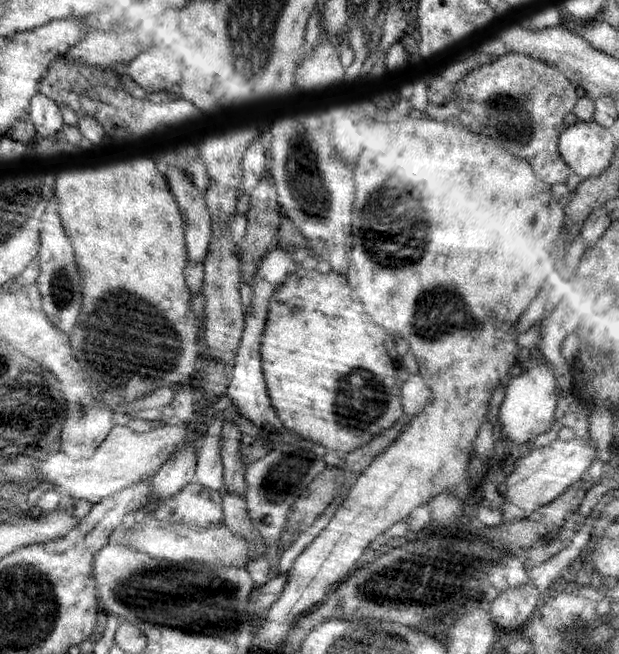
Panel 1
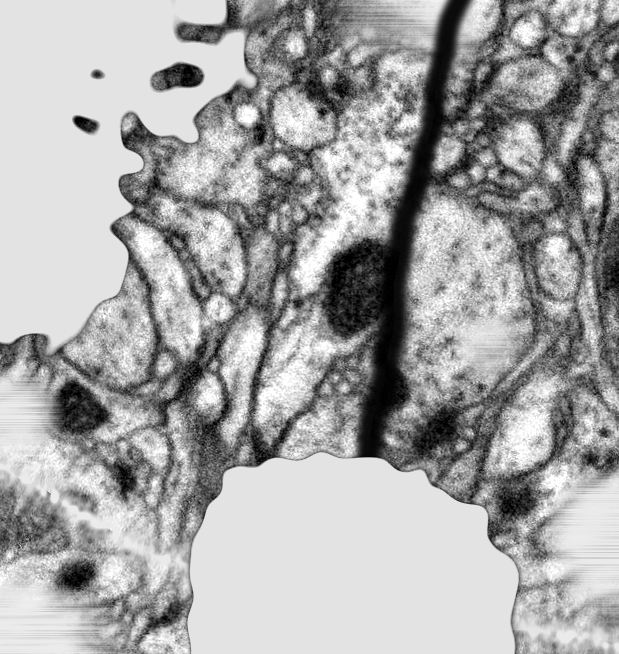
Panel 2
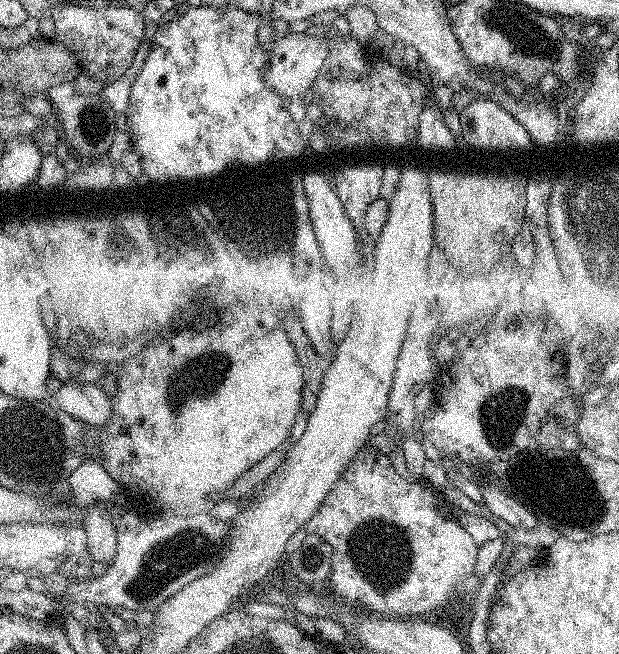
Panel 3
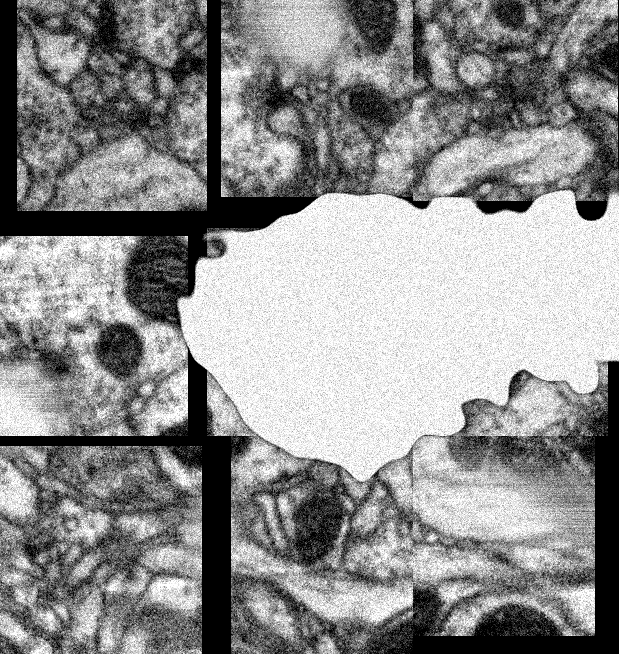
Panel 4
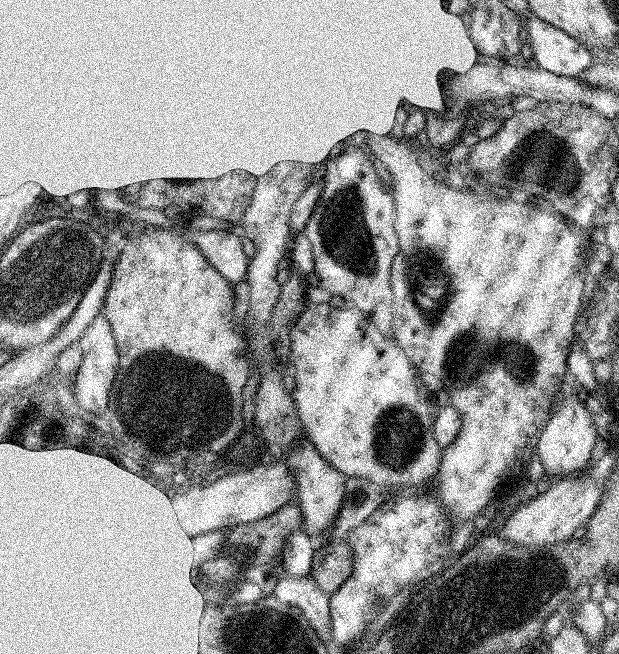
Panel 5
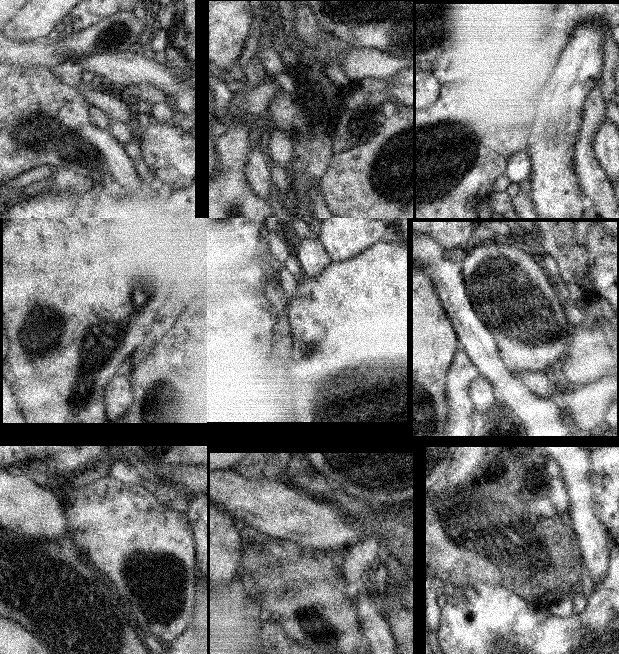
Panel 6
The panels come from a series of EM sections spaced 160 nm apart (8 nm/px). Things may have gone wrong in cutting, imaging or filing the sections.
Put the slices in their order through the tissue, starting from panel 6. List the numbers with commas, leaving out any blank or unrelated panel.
6, 5, 1, 4, 2, 3

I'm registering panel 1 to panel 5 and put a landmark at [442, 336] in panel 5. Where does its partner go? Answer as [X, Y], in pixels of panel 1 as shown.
[402, 301]

